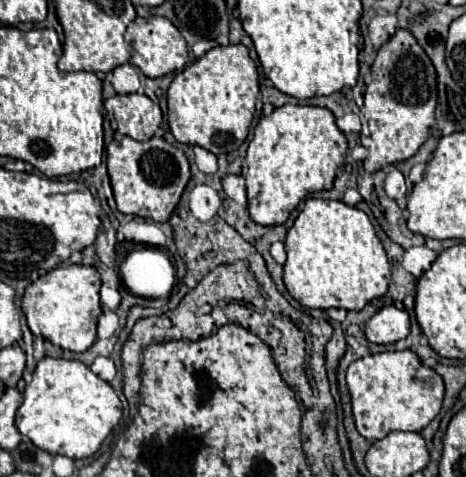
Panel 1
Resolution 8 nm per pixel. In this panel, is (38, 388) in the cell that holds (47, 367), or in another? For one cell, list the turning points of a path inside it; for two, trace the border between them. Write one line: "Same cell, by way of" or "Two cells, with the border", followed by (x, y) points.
Same cell, by way of (40, 384)

